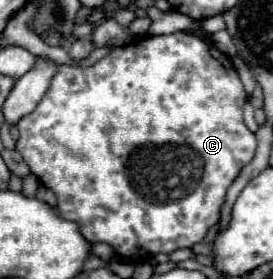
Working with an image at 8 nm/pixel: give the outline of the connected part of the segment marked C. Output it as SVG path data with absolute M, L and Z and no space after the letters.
M186 31L172 35L146 35L124 47L112 49L104 59L100 59L90 67L60 65L58 73L52 77L50 89L46 91L38 107L30 115L18 121L20 139L16 143L16 151L22 155L22 159L28 163L32 173L40 179L40 183L56 193L58 215L66 221L74 221L86 241L108 243L110 247L114 247L118 257L128 261L140 261L146 259L148 255L158 255L158 253L168 255L176 249L192 249L196 243L202 243L206 233L218 223L220 205L224 203L226 189L232 185L240 169L254 159L256 137L242 121L244 103L246 103L246 91L236 75L232 61L214 45L208 45L204 39Z

